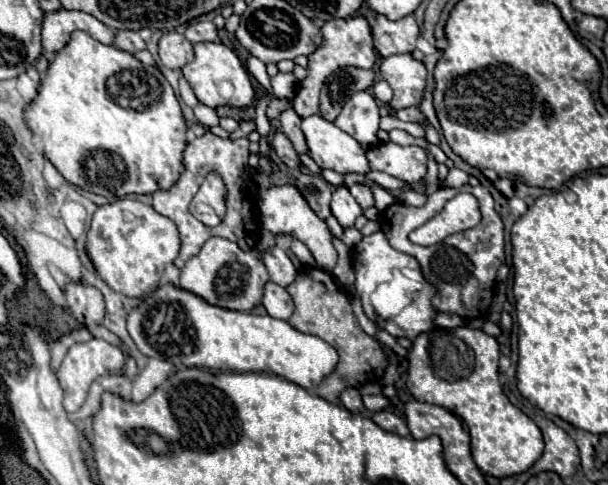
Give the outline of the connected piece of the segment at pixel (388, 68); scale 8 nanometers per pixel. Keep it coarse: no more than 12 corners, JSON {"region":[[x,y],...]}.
{"region":[[411,53],[381,61],[391,107],[419,105],[427,69]]}

